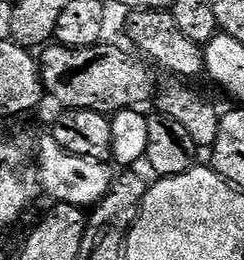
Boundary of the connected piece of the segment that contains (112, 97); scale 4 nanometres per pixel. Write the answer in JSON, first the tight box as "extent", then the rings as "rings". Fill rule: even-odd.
{"extent":[40,44,156,116],"rings":[[[50,44],[41,51],[40,69],[42,71],[42,89],[59,102],[59,107],[68,110],[91,110],[107,116],[119,114],[122,110],[133,110],[145,107],[145,102],[155,97],[156,85],[150,79],[150,74],[141,66],[143,63],[137,57],[129,58],[118,46],[99,44],[73,50],[67,46]]]}

